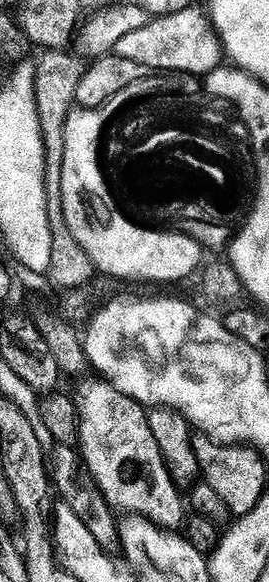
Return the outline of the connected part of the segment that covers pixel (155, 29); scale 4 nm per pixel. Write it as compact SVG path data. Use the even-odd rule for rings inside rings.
M173 18L168 22L147 22L142 29L119 40L116 55L131 58L131 62L139 62L139 66L147 66L157 74L188 74L193 78L201 78L222 67L223 49L212 27L204 19L181 19L185 18Z

